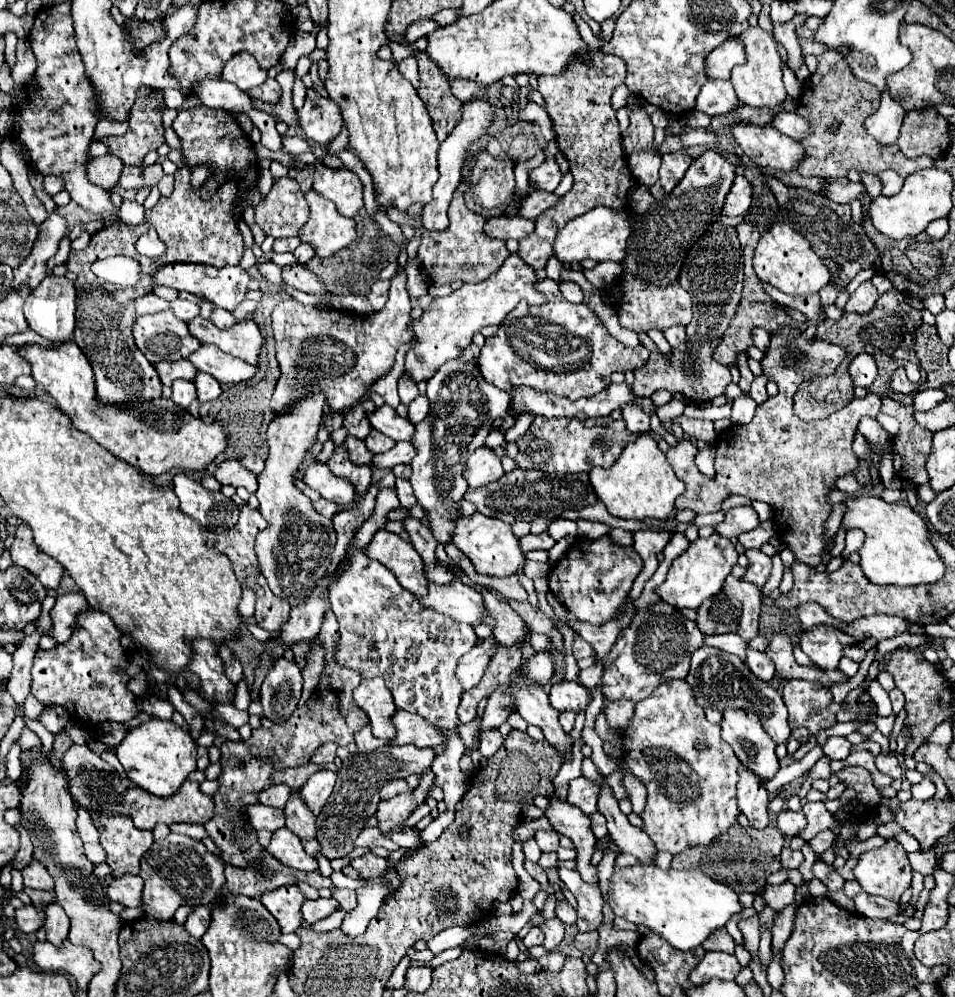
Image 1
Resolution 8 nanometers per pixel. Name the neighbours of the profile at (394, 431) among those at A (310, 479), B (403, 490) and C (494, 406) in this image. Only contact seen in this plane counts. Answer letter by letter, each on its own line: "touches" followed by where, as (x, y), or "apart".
A: apart
B: apart
C: touches (413, 433)

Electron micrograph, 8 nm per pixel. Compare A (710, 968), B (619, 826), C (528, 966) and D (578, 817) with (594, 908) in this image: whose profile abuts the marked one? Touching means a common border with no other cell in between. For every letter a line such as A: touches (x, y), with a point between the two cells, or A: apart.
A: apart
B: apart
C: apart
D: touches (585, 880)

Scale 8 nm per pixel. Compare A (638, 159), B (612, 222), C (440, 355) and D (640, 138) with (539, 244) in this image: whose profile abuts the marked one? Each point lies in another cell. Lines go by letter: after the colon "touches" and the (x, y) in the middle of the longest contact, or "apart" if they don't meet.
A: touches (631, 171)
B: touches (583, 214)
C: touches (525, 261)
D: touches (622, 145)

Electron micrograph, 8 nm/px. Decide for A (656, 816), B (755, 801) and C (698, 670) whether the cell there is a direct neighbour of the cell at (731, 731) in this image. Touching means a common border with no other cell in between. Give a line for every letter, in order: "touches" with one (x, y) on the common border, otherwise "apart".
A: touches (729, 746)
B: touches (754, 773)
C: touches (757, 716)

